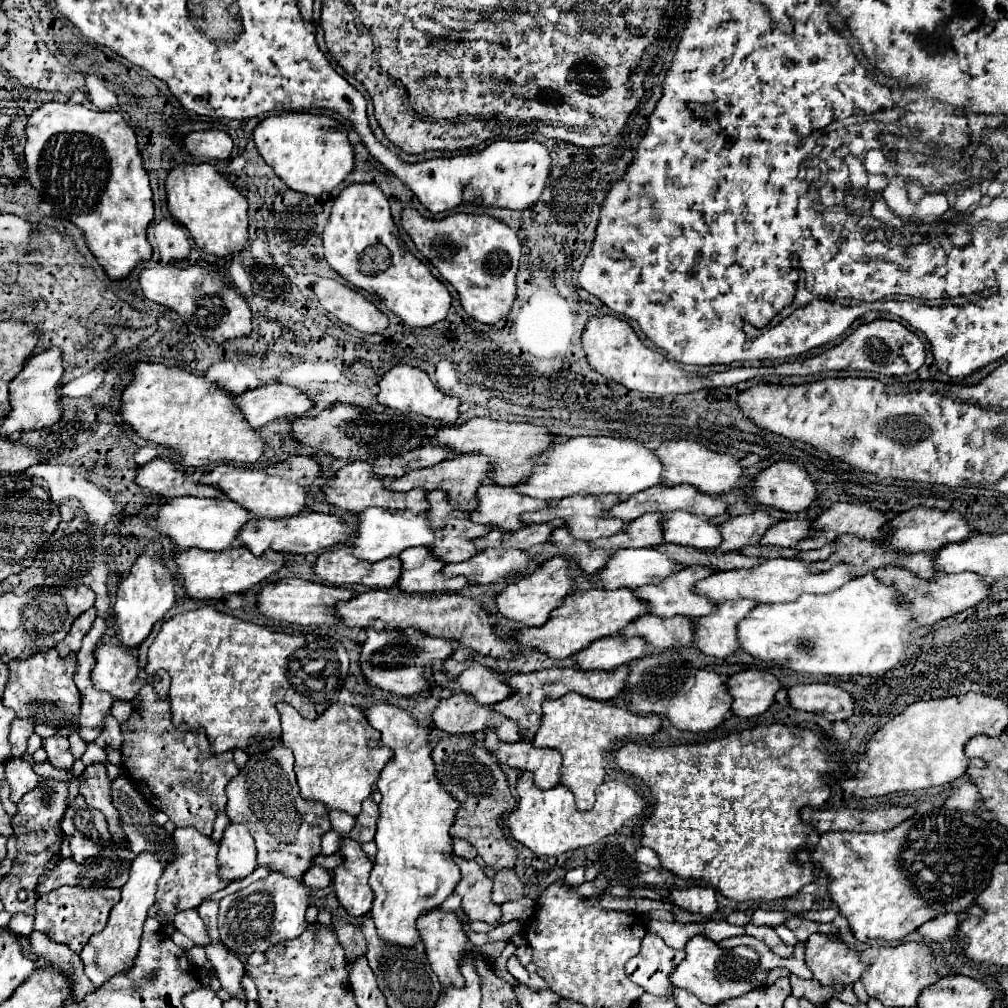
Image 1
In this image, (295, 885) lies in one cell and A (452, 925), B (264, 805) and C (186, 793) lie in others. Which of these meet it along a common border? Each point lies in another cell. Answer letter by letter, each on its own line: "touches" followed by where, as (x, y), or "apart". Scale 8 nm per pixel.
A: apart
B: touches (287, 875)
C: apart

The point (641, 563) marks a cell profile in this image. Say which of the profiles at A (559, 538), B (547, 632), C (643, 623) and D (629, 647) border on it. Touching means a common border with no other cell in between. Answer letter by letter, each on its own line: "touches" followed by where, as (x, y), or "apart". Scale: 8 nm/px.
A: touches (605, 564)
B: touches (616, 587)
C: apart
D: apart

